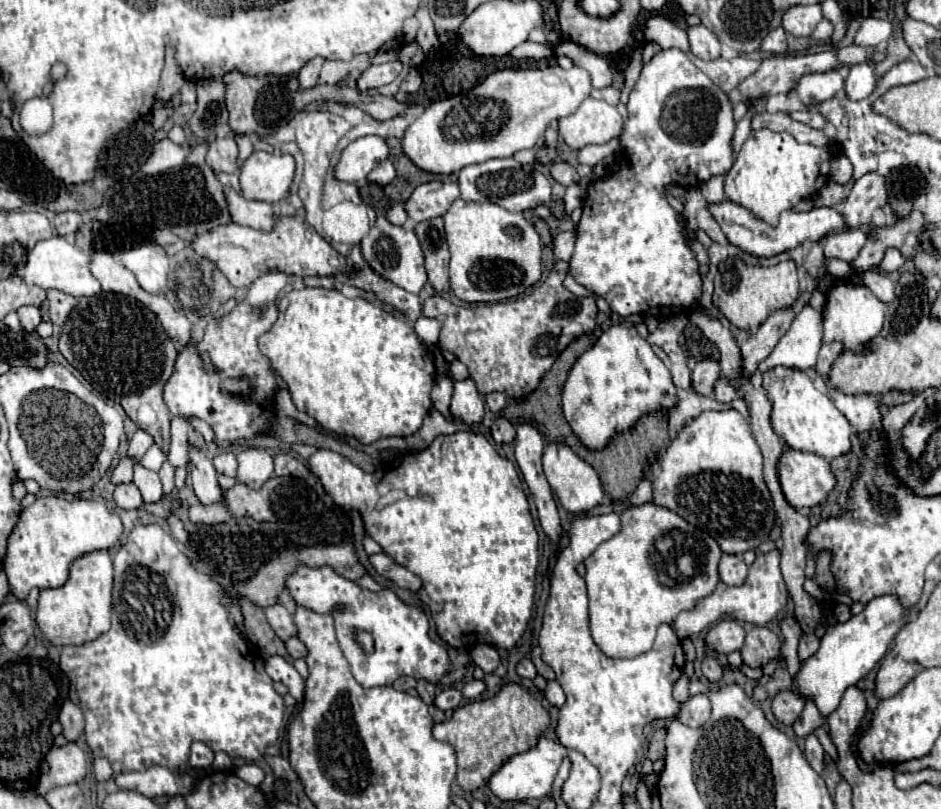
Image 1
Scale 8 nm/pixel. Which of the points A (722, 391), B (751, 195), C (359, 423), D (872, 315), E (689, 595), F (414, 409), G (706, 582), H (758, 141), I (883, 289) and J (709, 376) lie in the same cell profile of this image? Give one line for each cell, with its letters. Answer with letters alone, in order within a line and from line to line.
A
B H
C F
D
E G
I
J

